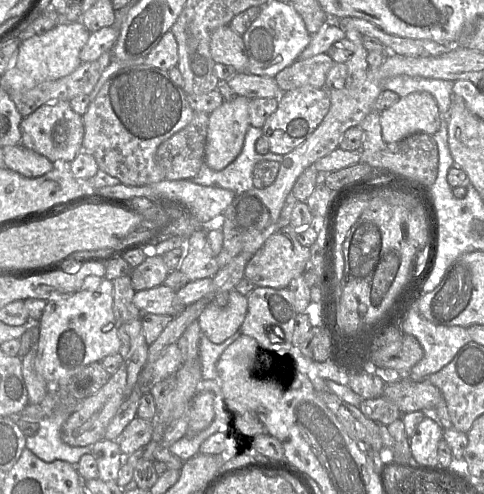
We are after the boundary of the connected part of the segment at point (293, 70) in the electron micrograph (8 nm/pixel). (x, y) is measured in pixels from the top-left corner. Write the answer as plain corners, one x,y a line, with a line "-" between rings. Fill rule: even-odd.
327,53
304,60
297,59
274,77
283,92
301,88
325,88
327,73
334,61

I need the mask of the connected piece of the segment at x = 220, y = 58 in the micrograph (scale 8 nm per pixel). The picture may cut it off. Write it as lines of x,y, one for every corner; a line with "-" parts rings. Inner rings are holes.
228,25
218,27
212,32
210,52
216,63
232,66
239,73
248,73
248,56
242,36

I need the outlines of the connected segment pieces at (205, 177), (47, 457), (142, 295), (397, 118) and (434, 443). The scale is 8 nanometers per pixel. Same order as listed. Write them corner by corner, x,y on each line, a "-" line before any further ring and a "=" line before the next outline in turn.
250,126
245,135
244,144
239,156
221,171
214,171
204,163
198,174
191,178
195,184
219,187
240,195
254,188
252,173
255,165
263,160
281,163
283,155
268,152
261,155
256,152
256,141
263,136
261,128
=
59,407
51,415
39,420
39,430
34,436
26,438
26,448
44,462
50,463
55,460
61,460
76,467
82,455
91,453
91,447
70,446
62,440
62,426
71,414
72,412
69,412
66,407
=
160,285
151,289
137,291
133,304
142,312
174,317
183,308
177,299
177,293
171,288
=
413,92
380,112
382,137
386,144
415,133
434,135
441,124
441,113
428,92
=
425,417
409,438
412,457
420,466
438,464
438,444
443,439
443,427
435,420

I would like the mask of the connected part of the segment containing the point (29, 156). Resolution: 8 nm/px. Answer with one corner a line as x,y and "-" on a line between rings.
22,144
2,148
6,168
27,178
37,178
54,168
46,157
24,147

